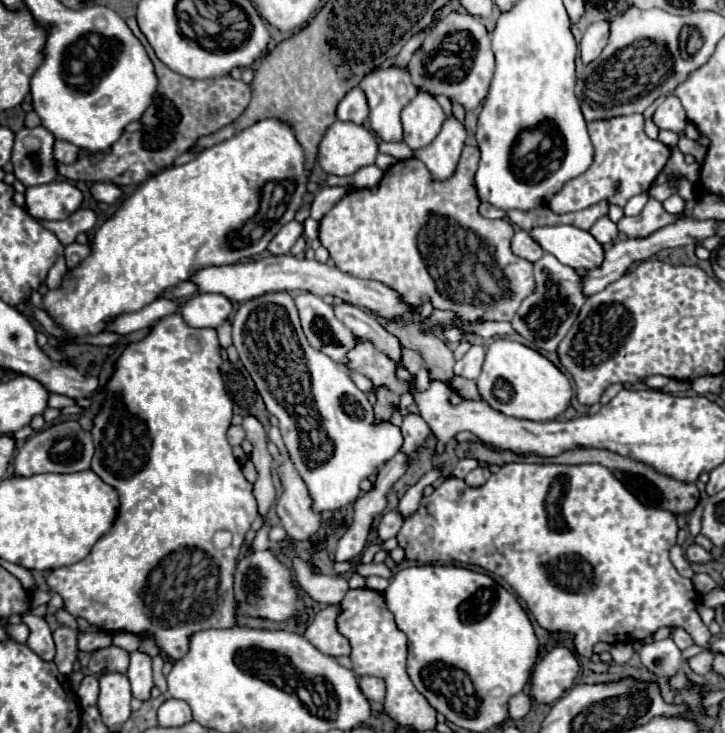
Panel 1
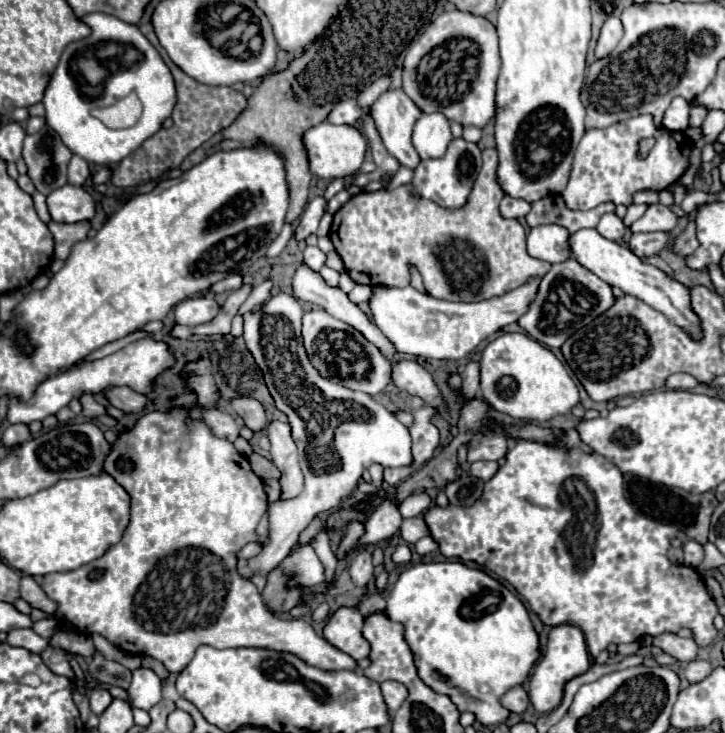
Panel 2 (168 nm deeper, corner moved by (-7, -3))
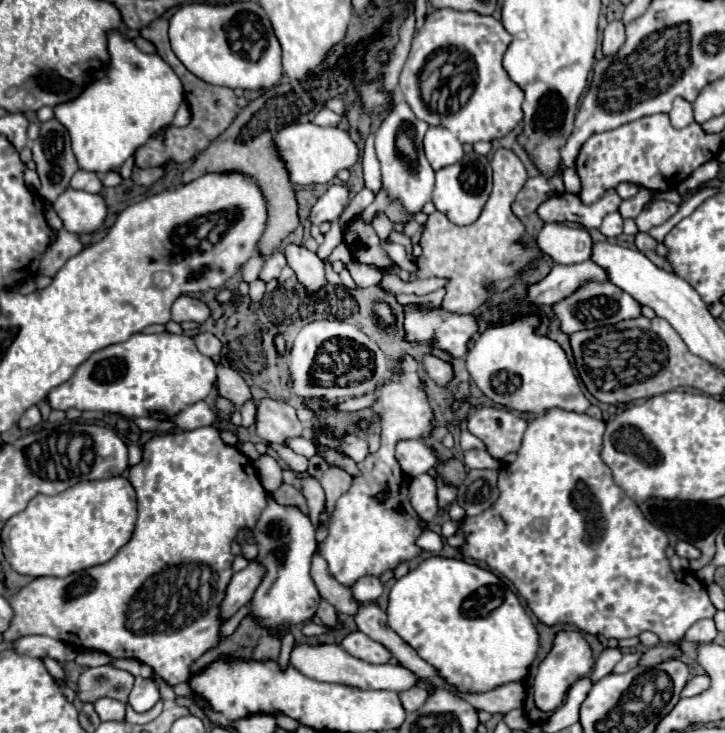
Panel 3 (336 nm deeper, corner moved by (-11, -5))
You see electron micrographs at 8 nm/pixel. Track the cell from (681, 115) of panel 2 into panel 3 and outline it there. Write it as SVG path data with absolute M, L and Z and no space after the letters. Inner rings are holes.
M677 98L673 102L673 110L669 112L669 118L671 118L671 126L673 128L685 128L693 122L693 110L691 110L691 104L683 98Z

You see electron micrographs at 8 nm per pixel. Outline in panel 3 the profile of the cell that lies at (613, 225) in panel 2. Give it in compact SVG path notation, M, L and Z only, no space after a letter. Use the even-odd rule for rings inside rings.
M611 212L603 218L603 224L601 224L601 234L605 234L607 238L615 238L623 232L623 218L619 212Z

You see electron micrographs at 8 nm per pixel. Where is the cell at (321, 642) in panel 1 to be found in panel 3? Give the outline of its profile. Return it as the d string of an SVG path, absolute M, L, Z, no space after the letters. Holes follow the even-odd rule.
M359 630L349 632L349 634L343 638L341 646L343 646L351 656L361 658L361 660L371 662L371 664L385 664L385 662L391 658L391 652L389 652L383 644L371 640L367 634L363 634L363 632L359 632Z

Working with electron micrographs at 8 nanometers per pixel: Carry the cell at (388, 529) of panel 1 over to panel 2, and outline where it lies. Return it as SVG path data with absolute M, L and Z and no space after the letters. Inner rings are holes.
M419 490L411 496L407 496L401 504L399 504L399 512L403 518L413 518L413 516L419 516L423 514L429 506L433 504L431 496L425 492L425 490Z

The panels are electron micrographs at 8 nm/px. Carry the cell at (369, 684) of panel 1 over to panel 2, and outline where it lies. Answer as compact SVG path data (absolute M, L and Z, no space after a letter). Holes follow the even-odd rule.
M387 680L381 684L381 692L383 692L383 698L391 710L391 714L395 714L399 710L399 706L407 700L409 696L409 690L401 684L401 682L395 682L395 680Z

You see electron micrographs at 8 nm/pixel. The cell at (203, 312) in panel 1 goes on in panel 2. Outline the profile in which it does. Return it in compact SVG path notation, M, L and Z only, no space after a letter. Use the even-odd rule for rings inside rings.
M195 296L175 306L175 322L185 326L197 326L213 320L219 314L219 304L213 298Z

